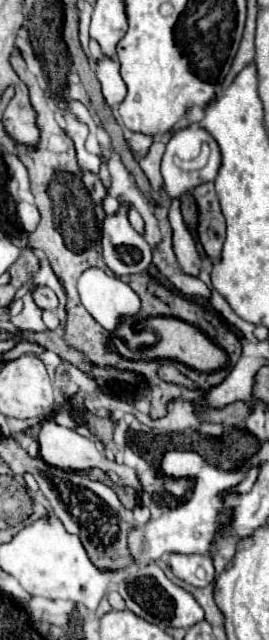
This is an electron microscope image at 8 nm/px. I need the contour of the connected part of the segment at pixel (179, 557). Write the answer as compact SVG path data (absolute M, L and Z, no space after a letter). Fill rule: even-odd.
M171 554L169 566L179 580L193 586L207 586L215 580L213 562L209 556L203 554Z

